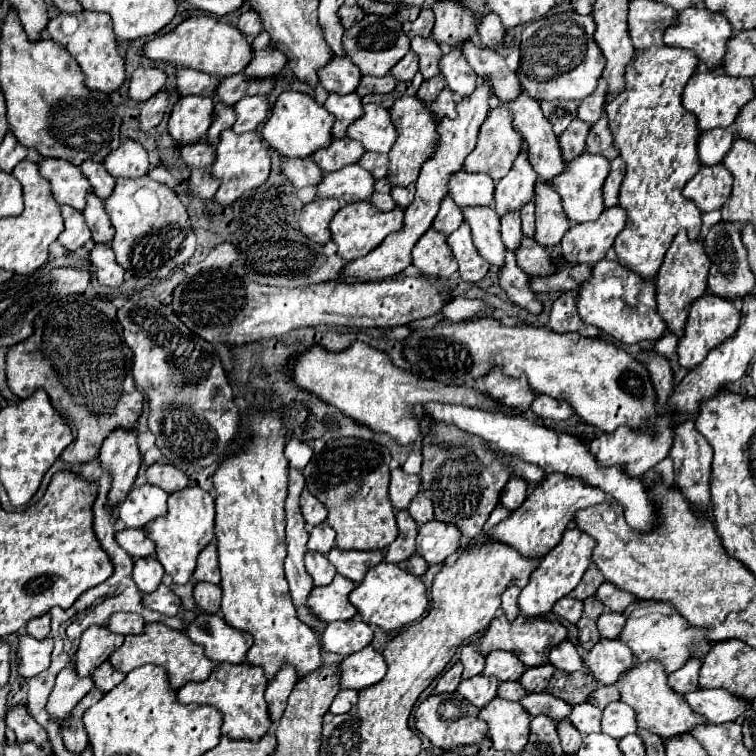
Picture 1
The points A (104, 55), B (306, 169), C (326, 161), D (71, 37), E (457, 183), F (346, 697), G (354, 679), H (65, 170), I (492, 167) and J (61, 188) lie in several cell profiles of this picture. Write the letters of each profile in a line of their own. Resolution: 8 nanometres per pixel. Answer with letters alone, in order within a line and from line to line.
A D
B
C
E
F
G
H J
I

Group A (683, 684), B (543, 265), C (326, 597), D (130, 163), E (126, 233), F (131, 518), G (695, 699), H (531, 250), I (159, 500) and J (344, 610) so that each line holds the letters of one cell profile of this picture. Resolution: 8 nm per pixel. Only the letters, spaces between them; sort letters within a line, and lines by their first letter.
A
B H
C J
D
E
F I
G

